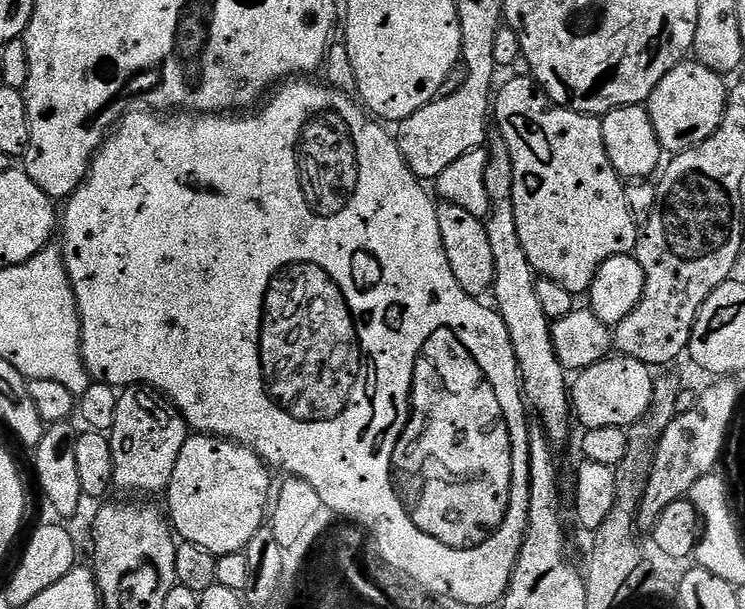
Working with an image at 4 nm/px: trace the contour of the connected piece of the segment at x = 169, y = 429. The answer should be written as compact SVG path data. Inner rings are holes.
M132 386L121 391L110 433L114 458L113 485L128 492L163 493L172 480L178 454L182 454L182 446L189 435L189 426L178 409L155 391L144 386Z

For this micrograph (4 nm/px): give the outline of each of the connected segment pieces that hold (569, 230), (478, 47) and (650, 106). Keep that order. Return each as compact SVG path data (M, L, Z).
M523 75L506 81L501 86L500 93L498 93L498 88L494 96L494 124L510 150L512 169L514 170L512 205L514 206L514 218L518 222L518 238L522 242L522 250L526 250L526 258L530 262L530 266L536 271L537 277L558 282L558 286L562 286L567 292L573 294L587 293L591 289L598 270L607 260L615 256L626 256L635 253L638 243L638 220L637 217L632 215L631 208L627 204L625 181L614 170L614 166L606 154L601 121L597 117L589 116L587 112L575 112L569 108L560 107L559 104L554 103L547 96L531 75Z
M492 20L485 24L465 23L462 56L466 64L468 60L468 77L465 78L464 85L449 96L433 98L417 112L399 121L397 128L400 129L394 132L394 139L408 168L420 177L421 181L435 181L436 177L442 174L442 170L450 166L450 162L458 162L462 154L473 152L487 141L490 131L490 93L493 91L492 72L497 71L492 57L497 27L497 21Z
M685 62L670 70L670 74L658 82L646 107L665 153L685 152L716 133L724 117L724 109L728 107L729 89L726 84L724 88L724 80L721 73L710 71L704 64Z

